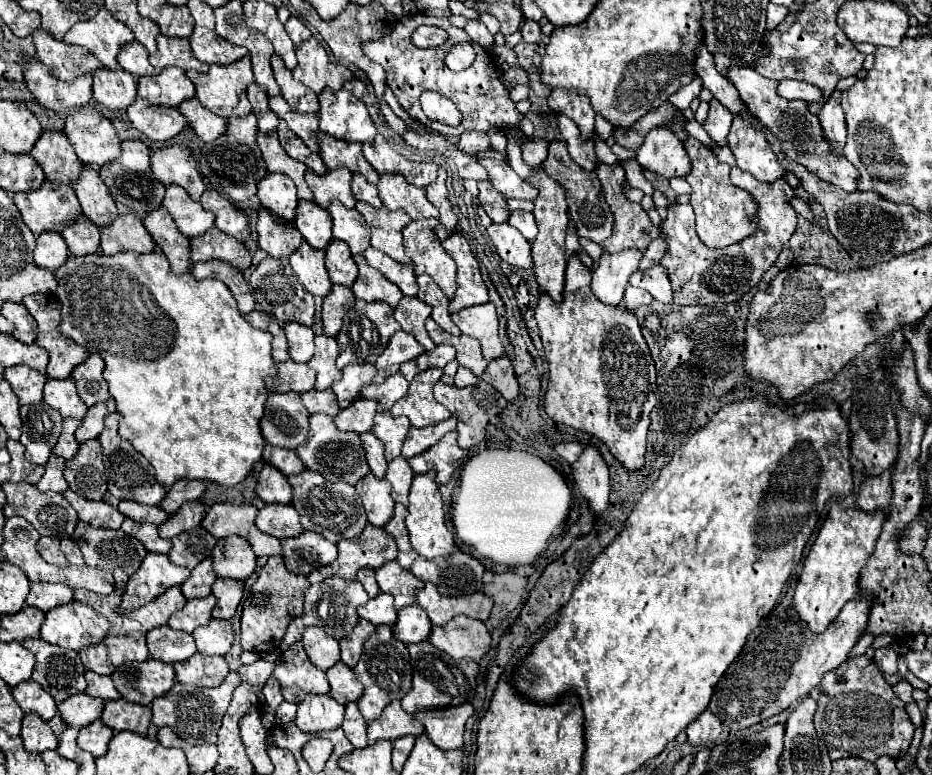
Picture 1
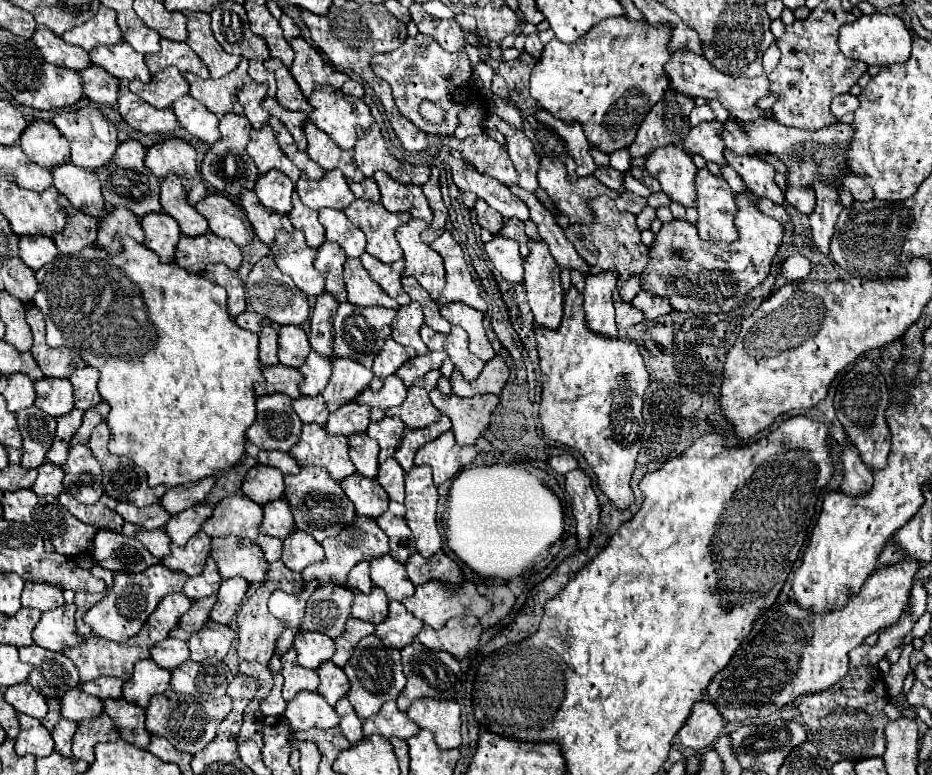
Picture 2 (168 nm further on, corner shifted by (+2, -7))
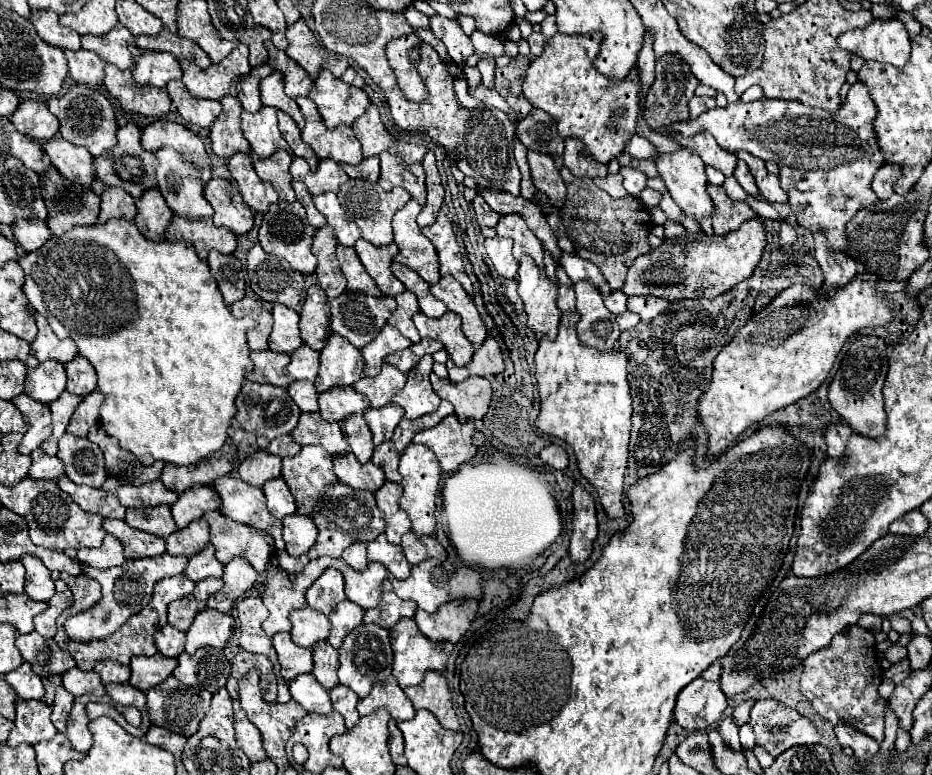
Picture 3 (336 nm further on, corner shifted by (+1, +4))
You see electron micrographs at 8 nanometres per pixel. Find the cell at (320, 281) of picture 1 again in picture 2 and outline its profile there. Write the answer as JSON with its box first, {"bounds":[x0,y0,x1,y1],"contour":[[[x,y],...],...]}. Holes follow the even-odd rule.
{"bounds":[271,230,325,296],"contour":[[[279,230],[271,246],[275,264],[285,274],[289,274],[297,288],[303,290],[307,296],[319,296],[319,292],[325,290],[323,276],[313,268],[315,252],[315,248],[307,246],[301,230]]]}

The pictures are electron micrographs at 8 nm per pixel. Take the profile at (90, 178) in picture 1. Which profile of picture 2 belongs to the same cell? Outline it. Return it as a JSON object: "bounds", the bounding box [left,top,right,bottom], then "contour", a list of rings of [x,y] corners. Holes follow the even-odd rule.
{"bounds":[51,162,105,218],"contour":[[[71,162],[61,164],[53,170],[51,174],[53,174],[55,188],[63,196],[67,196],[75,208],[91,212],[91,216],[97,216],[97,218],[99,214],[103,214],[105,206],[103,206],[103,196],[101,196],[101,188],[95,172],[79,168]]]}

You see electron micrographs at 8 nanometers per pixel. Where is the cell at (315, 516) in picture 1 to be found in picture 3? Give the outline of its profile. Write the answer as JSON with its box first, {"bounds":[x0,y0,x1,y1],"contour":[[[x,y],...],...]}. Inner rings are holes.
{"bounds":[282,447,338,515],"contour":[[[302,447],[294,457],[282,459],[282,479],[288,483],[300,515],[312,515],[324,489],[338,483],[332,471],[332,455],[320,447]]]}

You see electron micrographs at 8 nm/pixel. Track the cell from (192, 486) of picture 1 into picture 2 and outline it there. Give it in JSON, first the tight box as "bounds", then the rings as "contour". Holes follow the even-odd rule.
{"bounds":[161,476,215,514],"contour":[[[207,476],[203,480],[197,480],[197,482],[191,482],[191,484],[183,484],[183,486],[175,486],[175,488],[169,488],[163,498],[161,498],[161,504],[167,512],[171,514],[179,514],[183,510],[187,510],[189,506],[195,506],[199,502],[205,500],[205,496],[211,492],[215,484],[215,476]]]}

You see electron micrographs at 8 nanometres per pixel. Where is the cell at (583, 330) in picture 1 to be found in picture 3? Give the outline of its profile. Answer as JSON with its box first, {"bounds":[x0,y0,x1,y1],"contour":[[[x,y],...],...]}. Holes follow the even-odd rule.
{"bounds":[536,313,632,517],"contour":[[[564,313],[558,327],[558,337],[554,341],[548,341],[548,337],[540,339],[540,347],[536,351],[536,379],[540,389],[540,415],[536,419],[536,427],[542,433],[564,439],[574,449],[580,473],[596,487],[606,515],[624,517],[624,471],[628,463],[628,439],[632,429],[632,395],[628,383],[630,355],[620,349],[608,349],[608,353],[600,353],[598,349],[580,345],[576,335],[578,321],[580,313]]]}

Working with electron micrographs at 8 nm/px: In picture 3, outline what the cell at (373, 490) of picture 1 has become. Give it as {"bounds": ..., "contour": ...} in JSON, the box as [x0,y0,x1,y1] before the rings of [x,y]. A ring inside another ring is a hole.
{"bounds":[334,453,386,493],"contour":[[[352,453],[334,457],[334,473],[342,483],[350,485],[352,489],[364,489],[370,493],[380,489],[380,485],[384,485],[386,479],[384,471],[380,471],[378,465],[374,465],[372,461],[360,465],[360,461],[352,457]]]}

